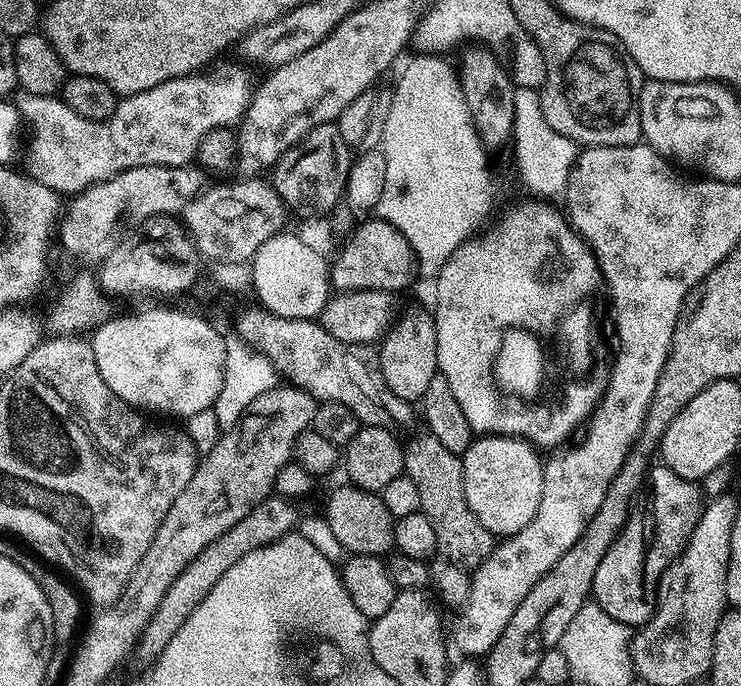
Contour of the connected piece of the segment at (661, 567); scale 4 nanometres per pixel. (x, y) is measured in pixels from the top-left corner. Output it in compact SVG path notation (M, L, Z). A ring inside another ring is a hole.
M653 467L646 477L642 499L628 513L626 526L620 531L620 536L612 543L610 550L606 550L606 558L598 562L591 594L596 605L618 623L629 626L647 623L656 606L648 606L644 600L646 594L640 594L640 580L644 578L644 554L648 558L648 570L656 570L659 576L662 575L683 552L701 511L702 493L693 481L674 474L674 470L669 468Z

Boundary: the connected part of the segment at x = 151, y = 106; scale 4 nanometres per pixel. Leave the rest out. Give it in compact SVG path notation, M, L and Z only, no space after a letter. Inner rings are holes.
M224 64L221 68L216 68L217 66L212 66L207 69L203 74L193 74L190 76L179 76L178 78L174 78L173 80L167 80L166 82L162 82L158 86L154 86L150 90L142 90L142 94L134 94L133 96L123 97L117 103L116 109L114 110L114 114L110 114L110 118L106 118L102 122L90 122L90 118L82 118L78 114L74 114L74 110L70 110L70 106L64 103L63 99L59 95L54 96L30 96L27 94L21 95L21 100L18 100L18 107L20 110L21 117L25 121L28 120L32 123L32 168L30 168L30 174L35 177L38 182L42 182L46 186L50 186L50 190L54 190L58 194L65 194L64 192L68 192L67 194L75 194L81 192L82 189L88 188L91 184L96 184L100 180L108 180L112 176L117 176L119 172L125 172L126 170L130 170L131 168L137 168L138 166L166 166L167 168L183 168L185 166L191 165L193 161L196 160L196 151L198 150L198 146L202 142L202 138L206 138L206 134L210 134L210 130L218 130L219 128L232 128L233 126L239 125L241 121L248 114L248 104L252 101L252 95L254 93L254 82L252 84L252 80L248 77L248 72L244 68L239 68L236 64Z

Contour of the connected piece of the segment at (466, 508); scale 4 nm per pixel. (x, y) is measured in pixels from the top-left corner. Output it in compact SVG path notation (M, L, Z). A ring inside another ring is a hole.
M431 434L423 435L414 437L409 444L406 444L403 475L414 478L414 482L418 486L418 495L422 497L420 511L426 514L426 518L430 518L430 526L434 526L434 535L438 537L437 553L460 568L475 570L491 555L498 543L497 537L493 536L490 530L486 530L486 526L482 526L482 522L478 522L474 510L470 510L470 506L466 502L463 459L457 453L446 450L446 446L442 446L442 442L438 442L438 438L434 438Z

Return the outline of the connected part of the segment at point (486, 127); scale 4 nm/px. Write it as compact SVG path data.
M474 46L458 63L460 89L472 115L472 124L486 146L509 143L515 119L515 92L507 67L487 46Z

